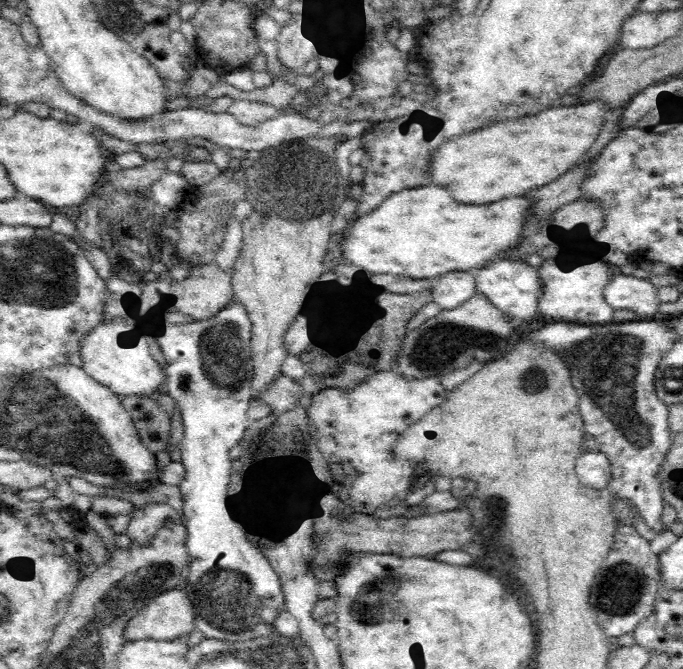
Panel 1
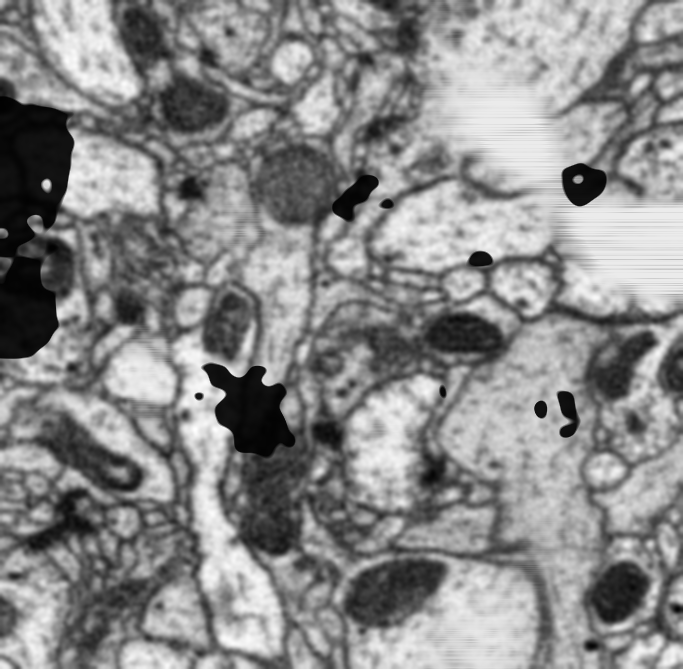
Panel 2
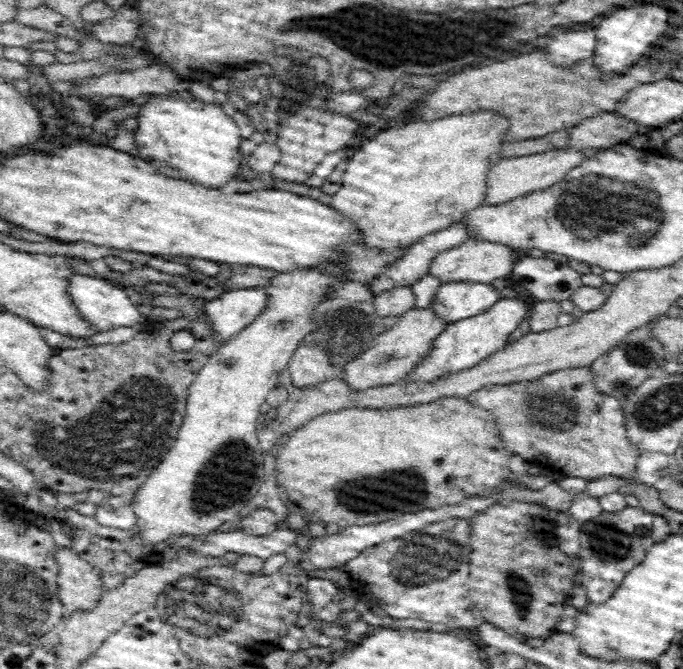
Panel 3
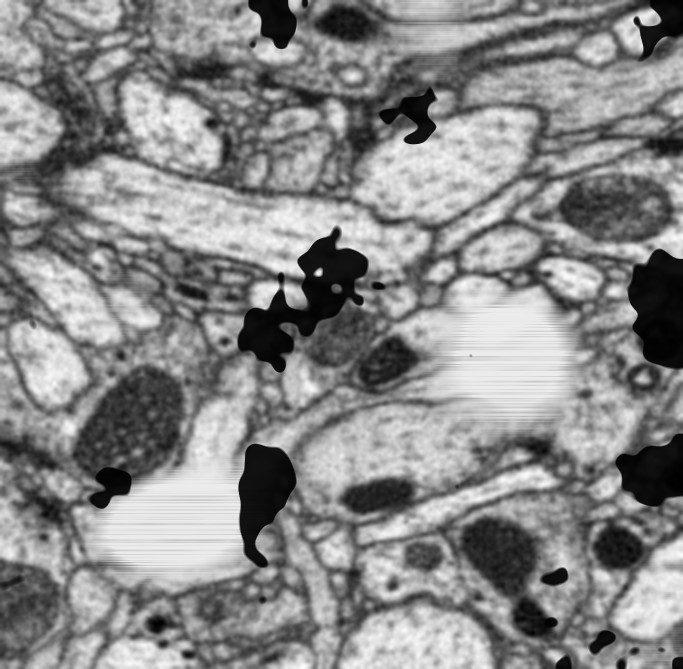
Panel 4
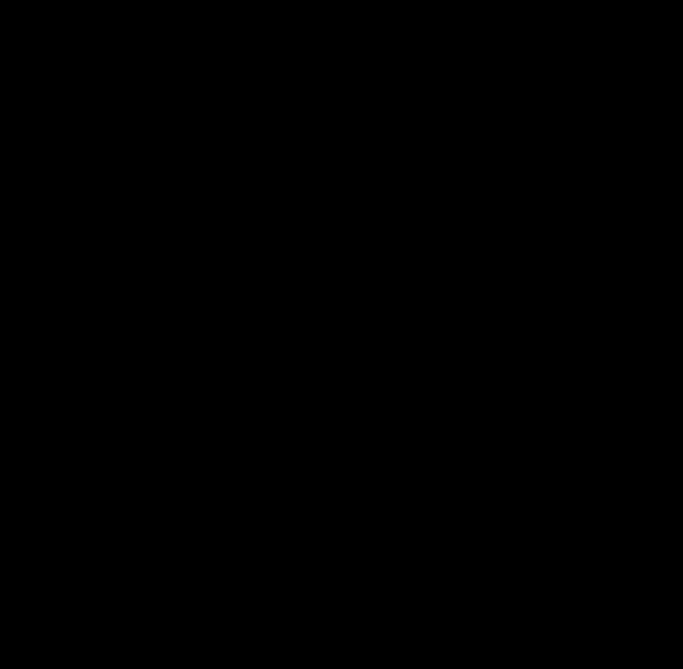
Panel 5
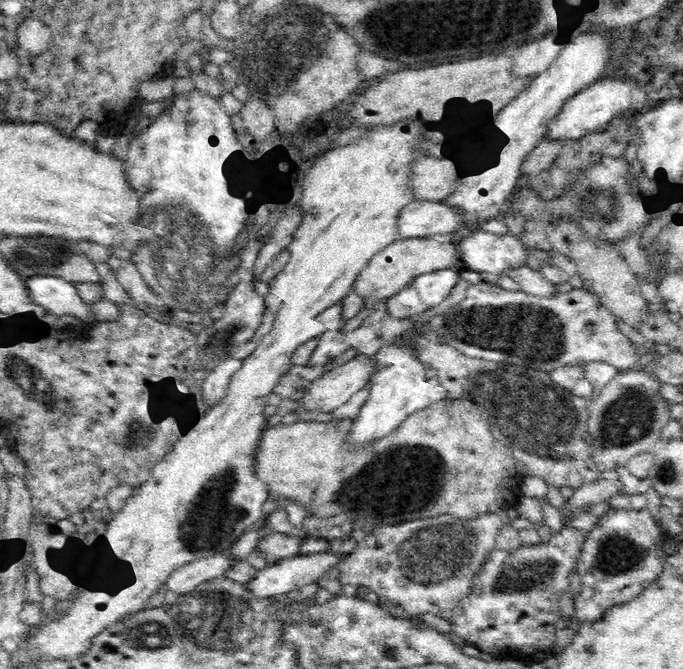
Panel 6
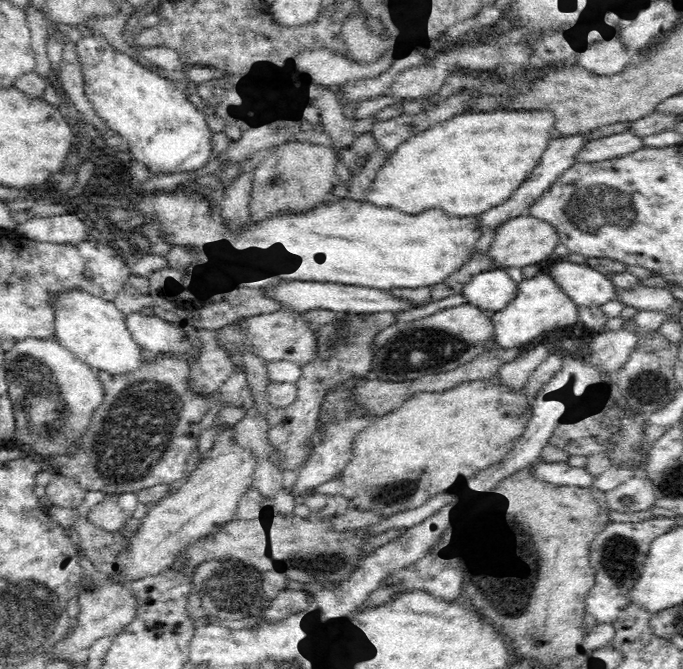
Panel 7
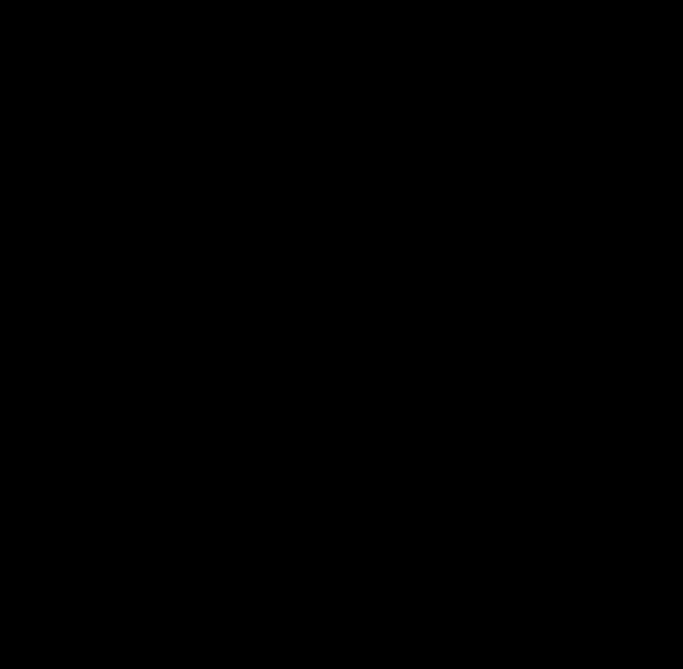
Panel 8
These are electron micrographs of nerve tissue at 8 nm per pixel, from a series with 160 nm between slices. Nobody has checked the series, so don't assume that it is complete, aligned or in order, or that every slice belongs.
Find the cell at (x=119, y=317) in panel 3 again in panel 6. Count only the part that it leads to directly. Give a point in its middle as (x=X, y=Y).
(x=58, y=297)

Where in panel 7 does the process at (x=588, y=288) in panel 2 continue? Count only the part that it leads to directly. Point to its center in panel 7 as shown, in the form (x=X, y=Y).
(x=538, y=306)

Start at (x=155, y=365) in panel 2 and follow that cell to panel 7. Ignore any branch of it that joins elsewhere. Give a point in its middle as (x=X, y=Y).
(x=92, y=329)

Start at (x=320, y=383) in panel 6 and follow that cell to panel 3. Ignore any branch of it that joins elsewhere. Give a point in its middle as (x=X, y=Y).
(x=393, y=354)

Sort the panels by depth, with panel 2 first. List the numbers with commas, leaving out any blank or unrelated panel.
2, 1, 7, 4, 3, 6

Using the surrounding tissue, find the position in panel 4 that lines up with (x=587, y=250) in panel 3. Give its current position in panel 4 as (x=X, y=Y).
(x=595, y=245)

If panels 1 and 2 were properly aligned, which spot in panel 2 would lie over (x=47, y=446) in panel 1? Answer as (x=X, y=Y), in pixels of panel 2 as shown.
(x=47, y=446)

